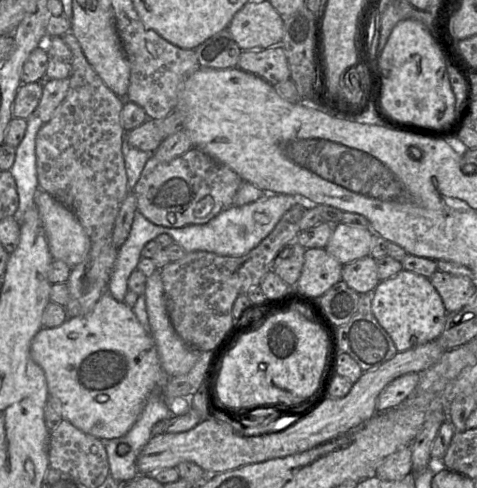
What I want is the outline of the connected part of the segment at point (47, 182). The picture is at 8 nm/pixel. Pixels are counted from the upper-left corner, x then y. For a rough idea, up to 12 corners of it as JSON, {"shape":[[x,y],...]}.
{"shape":[[71,32],[66,97],[36,137],[39,188],[91,242],[129,192],[124,100]]}

